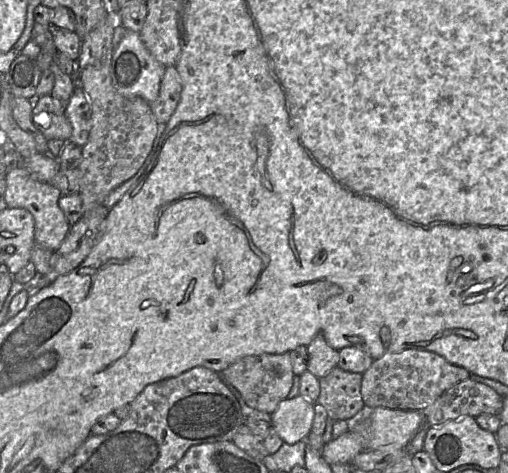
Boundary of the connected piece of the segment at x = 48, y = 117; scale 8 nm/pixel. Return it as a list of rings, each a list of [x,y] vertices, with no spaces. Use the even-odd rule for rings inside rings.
[[[43,95],[33,101],[32,122],[47,140],[68,141],[71,137],[72,128],[64,106],[50,95]]]

